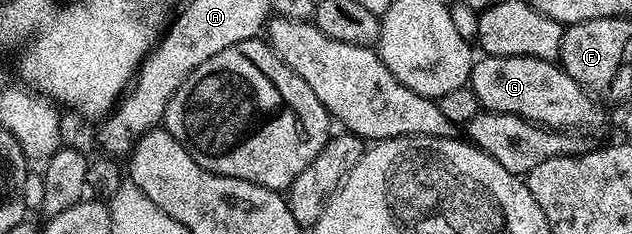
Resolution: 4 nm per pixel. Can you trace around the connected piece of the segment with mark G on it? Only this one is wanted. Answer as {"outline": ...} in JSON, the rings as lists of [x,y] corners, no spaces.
{"outline":[[[485,55],[474,62],[467,83],[485,111],[517,115],[530,123],[570,133],[586,133],[601,123],[598,100],[548,59]]]}

